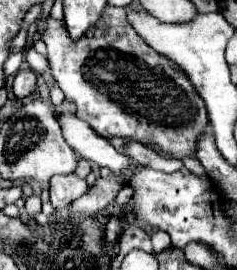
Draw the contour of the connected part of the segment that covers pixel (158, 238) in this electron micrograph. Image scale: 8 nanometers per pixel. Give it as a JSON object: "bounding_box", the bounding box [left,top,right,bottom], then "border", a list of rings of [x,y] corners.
{"bounding_box":[151,230,172,253],"border":[[[160,230],[151,236],[151,242],[156,253],[162,252],[172,246],[169,235]]]}

